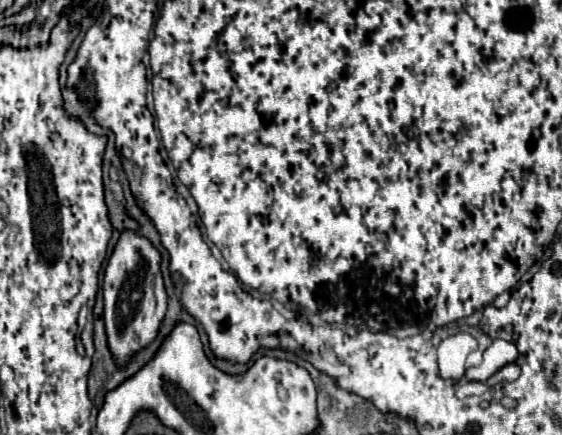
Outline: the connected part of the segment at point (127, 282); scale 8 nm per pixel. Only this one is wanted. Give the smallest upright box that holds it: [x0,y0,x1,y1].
[104,230,166,364]

